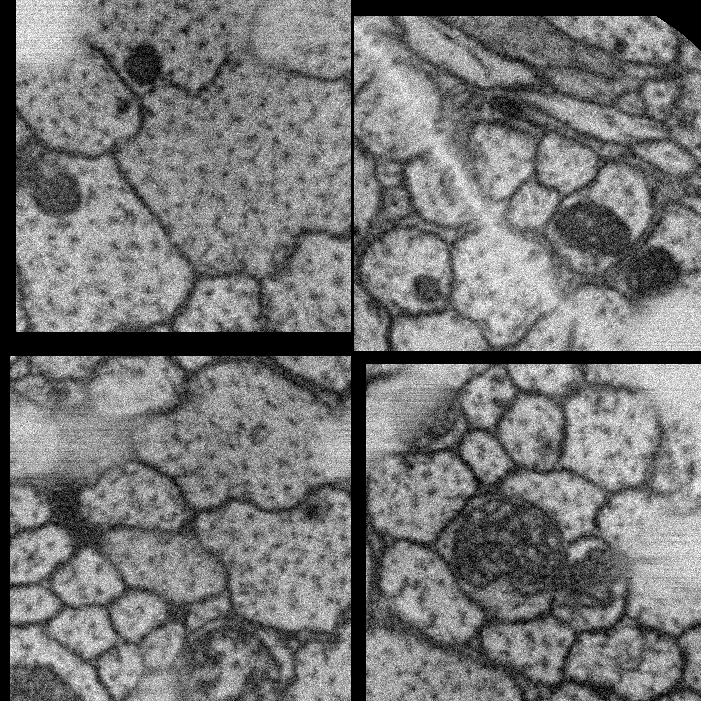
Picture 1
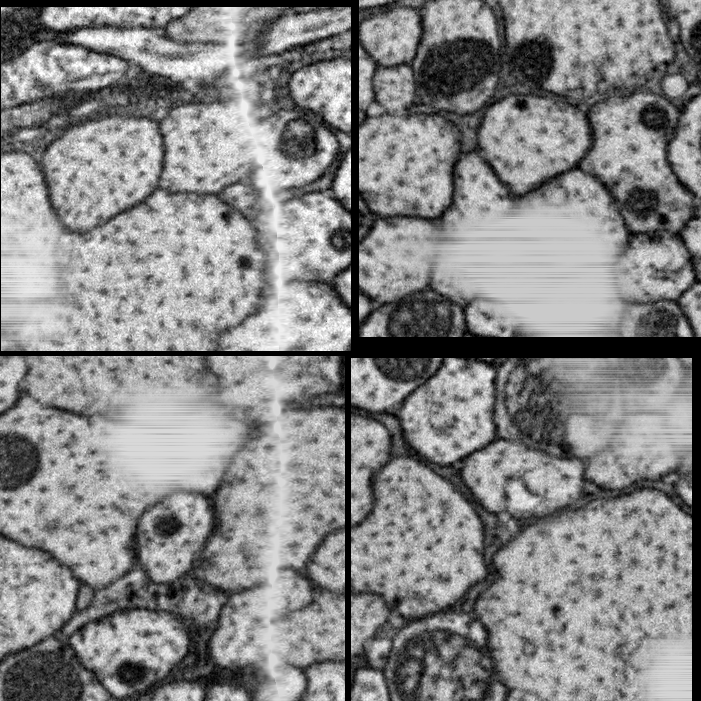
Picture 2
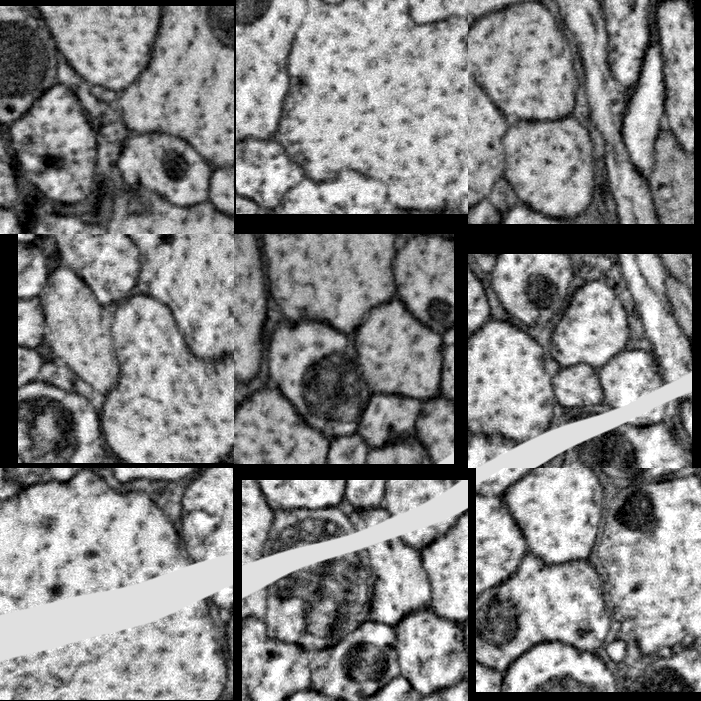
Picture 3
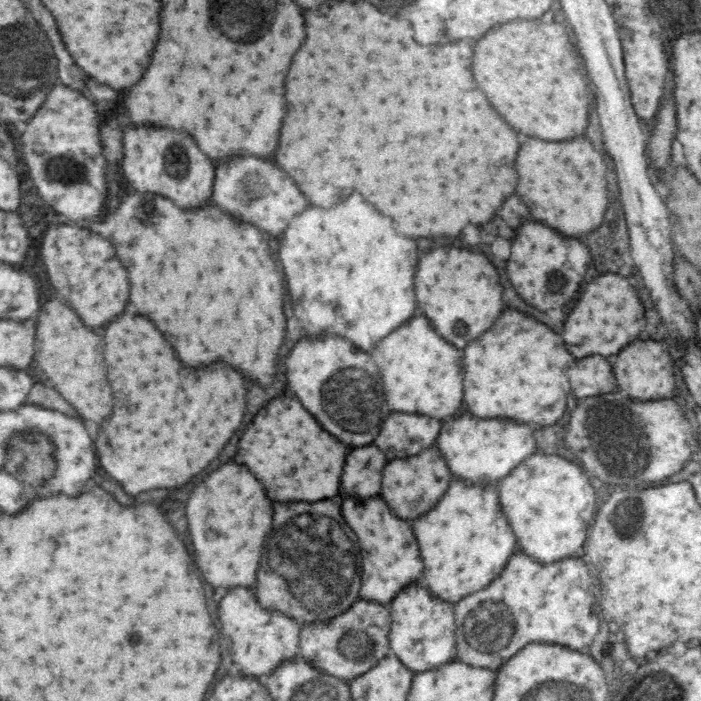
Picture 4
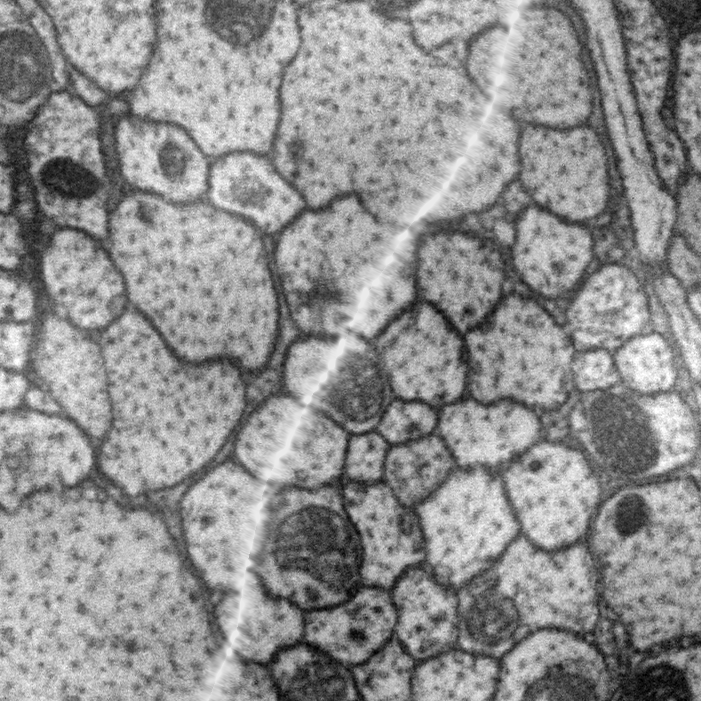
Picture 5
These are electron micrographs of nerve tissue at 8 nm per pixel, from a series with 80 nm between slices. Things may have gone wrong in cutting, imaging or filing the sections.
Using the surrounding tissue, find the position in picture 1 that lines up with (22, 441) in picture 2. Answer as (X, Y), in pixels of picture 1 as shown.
(77, 183)

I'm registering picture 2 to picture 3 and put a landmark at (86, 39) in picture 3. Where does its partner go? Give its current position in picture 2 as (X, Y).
(24, 613)

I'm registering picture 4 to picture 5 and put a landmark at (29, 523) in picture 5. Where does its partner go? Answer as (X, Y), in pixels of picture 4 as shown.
(32, 516)

